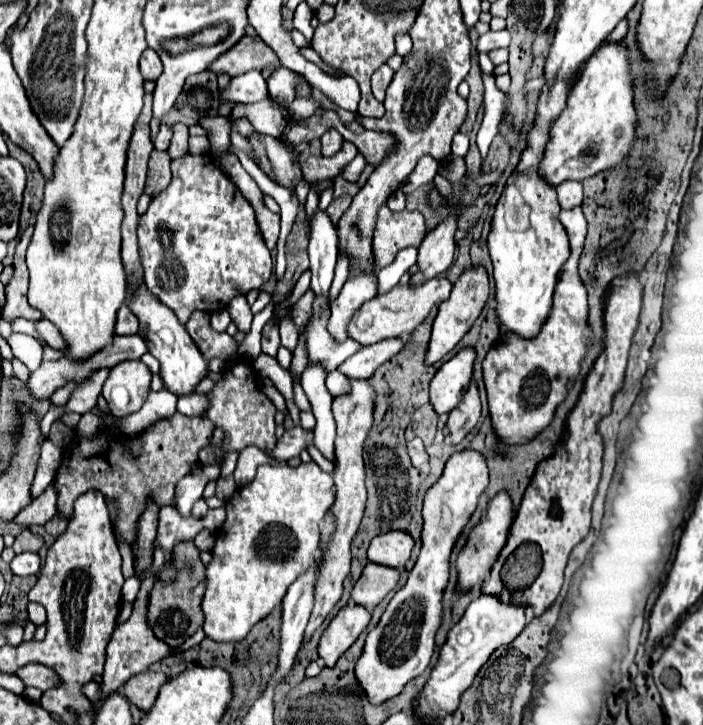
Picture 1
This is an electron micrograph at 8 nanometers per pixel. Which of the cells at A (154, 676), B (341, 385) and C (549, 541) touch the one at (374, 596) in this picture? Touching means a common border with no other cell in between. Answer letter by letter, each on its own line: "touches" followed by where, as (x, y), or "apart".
A: apart
B: apart
C: apart

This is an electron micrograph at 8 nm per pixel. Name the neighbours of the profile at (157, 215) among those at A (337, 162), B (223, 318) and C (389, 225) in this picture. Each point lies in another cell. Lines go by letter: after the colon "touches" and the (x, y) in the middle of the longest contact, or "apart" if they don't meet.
A: apart
B: touches (218, 310)
C: apart

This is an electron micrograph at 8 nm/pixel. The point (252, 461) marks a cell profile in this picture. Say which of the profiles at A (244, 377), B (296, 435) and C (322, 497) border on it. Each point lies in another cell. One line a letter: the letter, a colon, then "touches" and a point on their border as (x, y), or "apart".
A: touches (252, 445)
B: touches (270, 456)
C: touches (256, 472)

